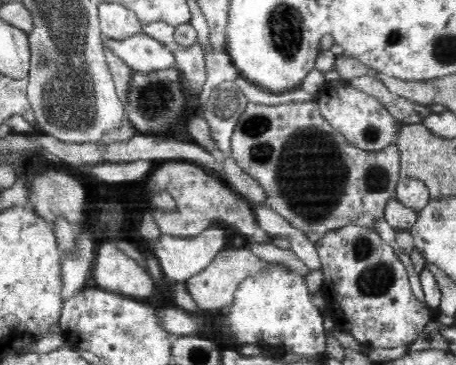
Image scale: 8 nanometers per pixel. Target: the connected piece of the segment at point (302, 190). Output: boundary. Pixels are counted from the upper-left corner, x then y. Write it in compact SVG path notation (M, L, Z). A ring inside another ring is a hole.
M314 100L286 102L265 106L248 102L230 140L230 154L235 162L251 176L267 195L263 205L274 210L293 228L308 238L314 245L325 233L357 225L374 228L384 218L387 201L395 199L400 180L401 159L399 147L387 146L383 150L366 151L347 142L320 113Z

